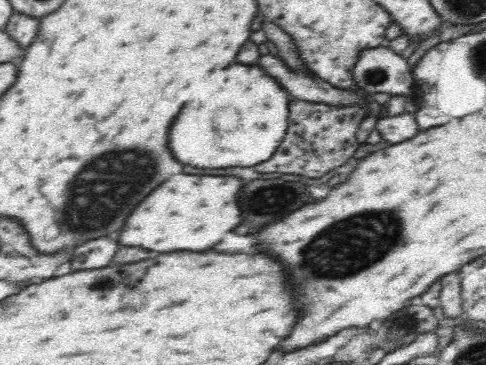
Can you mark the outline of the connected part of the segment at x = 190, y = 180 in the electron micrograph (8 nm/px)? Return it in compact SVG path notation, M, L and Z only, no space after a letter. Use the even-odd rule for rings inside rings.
M178 174L160 188L156 188L128 218L120 242L128 246L142 246L146 250L210 250L224 240L234 228L242 224L240 194L244 180L238 176L198 176Z

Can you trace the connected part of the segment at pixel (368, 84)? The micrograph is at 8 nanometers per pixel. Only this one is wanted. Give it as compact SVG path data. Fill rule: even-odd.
M389 47L364 48L358 52L358 58L352 68L352 83L354 88L370 94L384 94L410 97L414 91L414 77L408 59L397 54Z

